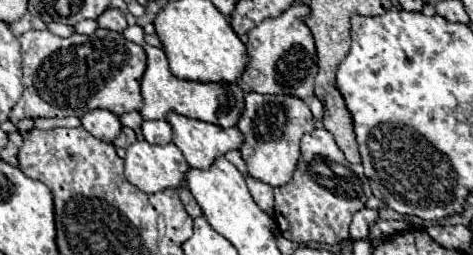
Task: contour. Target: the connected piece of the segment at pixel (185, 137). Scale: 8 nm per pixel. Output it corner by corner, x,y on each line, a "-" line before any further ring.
170,112
166,120
172,126
172,142
180,148
192,168
210,168
218,156
228,150
238,150
242,144
238,128
218,128
176,112

